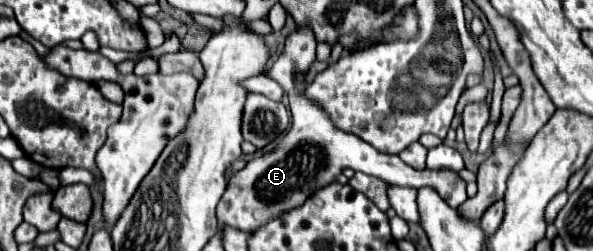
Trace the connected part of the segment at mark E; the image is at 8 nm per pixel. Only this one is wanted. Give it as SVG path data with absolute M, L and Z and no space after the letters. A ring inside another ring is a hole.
M296 28L288 40L282 56L274 62L272 70L266 72L286 90L290 98L290 112L292 112L292 128L282 138L282 142L270 150L268 154L250 160L240 172L236 172L228 188L218 204L218 222L238 228L246 234L254 234L262 224L284 216L286 212L302 206L314 192L326 188L328 184L336 182L336 176L342 174L344 168L352 168L356 172L372 174L382 180L390 180L394 186L408 186L408 188L424 188L432 186L438 188L438 194L452 206L458 208L466 196L466 182L458 178L456 172L448 170L414 170L404 164L398 156L386 156L376 148L370 148L362 138L344 132L334 126L332 118L326 110L306 96L306 74L316 60L316 40L310 28ZM296 74L302 74L302 88L296 82Z

